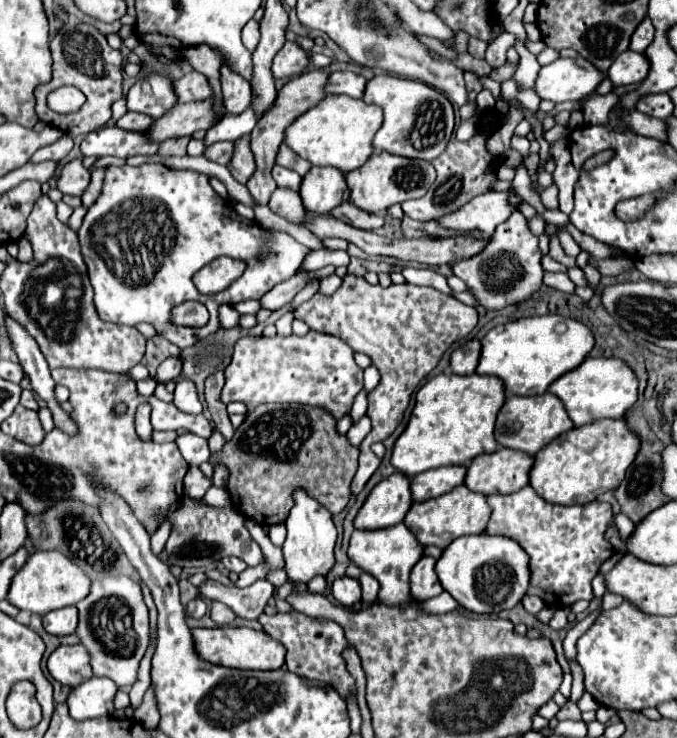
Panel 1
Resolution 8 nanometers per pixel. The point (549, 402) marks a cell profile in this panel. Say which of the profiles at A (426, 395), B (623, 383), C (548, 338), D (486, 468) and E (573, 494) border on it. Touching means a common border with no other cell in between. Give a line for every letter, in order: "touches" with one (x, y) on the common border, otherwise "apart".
A: touches (495, 422)
B: touches (564, 406)
C: touches (527, 395)
D: touches (516, 450)
E: touches (553, 440)

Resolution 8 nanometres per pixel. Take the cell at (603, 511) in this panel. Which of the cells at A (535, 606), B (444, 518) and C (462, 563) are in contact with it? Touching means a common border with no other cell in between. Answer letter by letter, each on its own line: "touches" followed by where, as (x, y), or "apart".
A: touches (538, 596)
B: touches (490, 513)
C: touches (522, 548)

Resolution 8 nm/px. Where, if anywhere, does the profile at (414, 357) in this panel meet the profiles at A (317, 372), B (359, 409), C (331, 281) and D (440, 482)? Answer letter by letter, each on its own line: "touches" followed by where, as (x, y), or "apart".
A: touches (334, 336)
B: touches (368, 404)
C: touches (333, 292)
D: apart

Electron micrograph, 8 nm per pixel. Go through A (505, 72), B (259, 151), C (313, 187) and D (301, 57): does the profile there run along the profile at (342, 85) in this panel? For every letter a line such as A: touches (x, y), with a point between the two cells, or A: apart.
A: apart
B: touches (327, 83)
C: apart
D: apart

